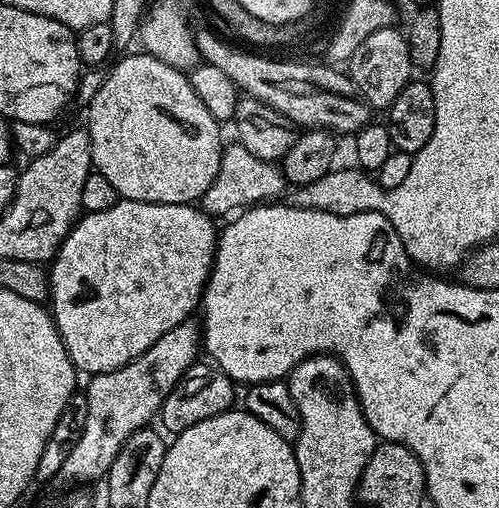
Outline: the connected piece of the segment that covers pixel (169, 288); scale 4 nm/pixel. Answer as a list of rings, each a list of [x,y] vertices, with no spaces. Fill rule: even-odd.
[[[119,199],[117,204],[108,206],[108,210],[85,213],[75,223],[64,238],[64,242],[58,247],[58,253],[55,254],[48,268],[50,277],[48,304],[52,309],[54,325],[58,327],[60,338],[68,350],[68,358],[79,373],[86,372],[85,374],[90,376],[99,376],[102,372],[120,370],[120,366],[124,366],[135,360],[140,354],[144,354],[144,350],[148,350],[148,346],[152,346],[152,342],[156,342],[156,338],[168,334],[168,330],[172,330],[172,326],[180,326],[185,320],[191,319],[195,315],[202,298],[202,291],[206,288],[210,271],[214,265],[214,251],[218,248],[219,233],[216,228],[214,232],[214,224],[215,221],[207,216],[201,207],[194,204],[153,204],[152,202],[123,199]]]

